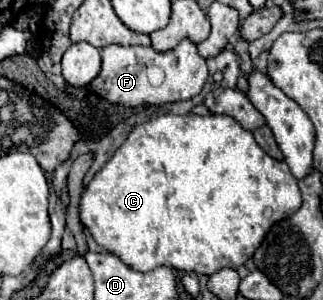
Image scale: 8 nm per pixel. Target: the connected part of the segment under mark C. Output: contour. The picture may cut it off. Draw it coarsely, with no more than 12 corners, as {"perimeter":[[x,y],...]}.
{"perimeter":[[229,115],[137,125],[85,187],[135,271],[213,275],[301,207]]}

